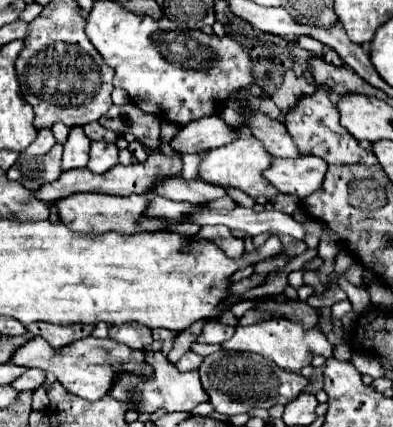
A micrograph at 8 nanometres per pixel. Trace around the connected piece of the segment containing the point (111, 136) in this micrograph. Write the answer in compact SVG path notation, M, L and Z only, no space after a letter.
M98 122L84 126L84 132L86 132L86 136L88 136L92 142L96 142L96 140L102 140L102 142L116 142L116 138L120 136L118 132L112 132L112 130L100 126Z

